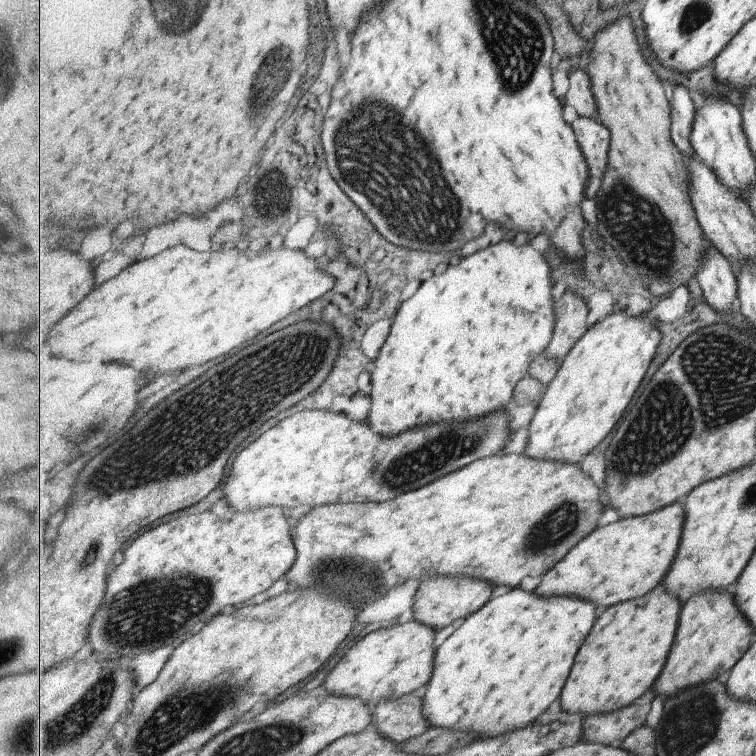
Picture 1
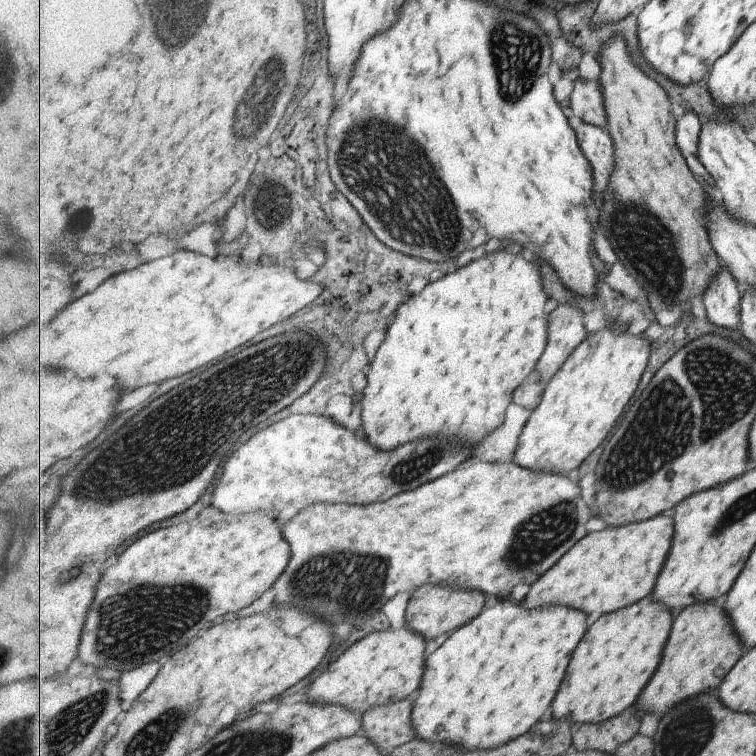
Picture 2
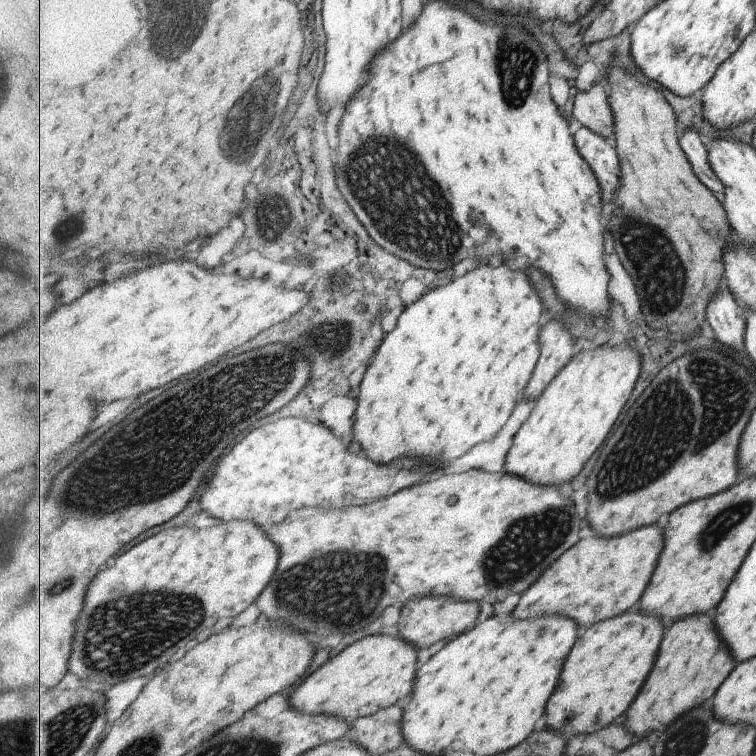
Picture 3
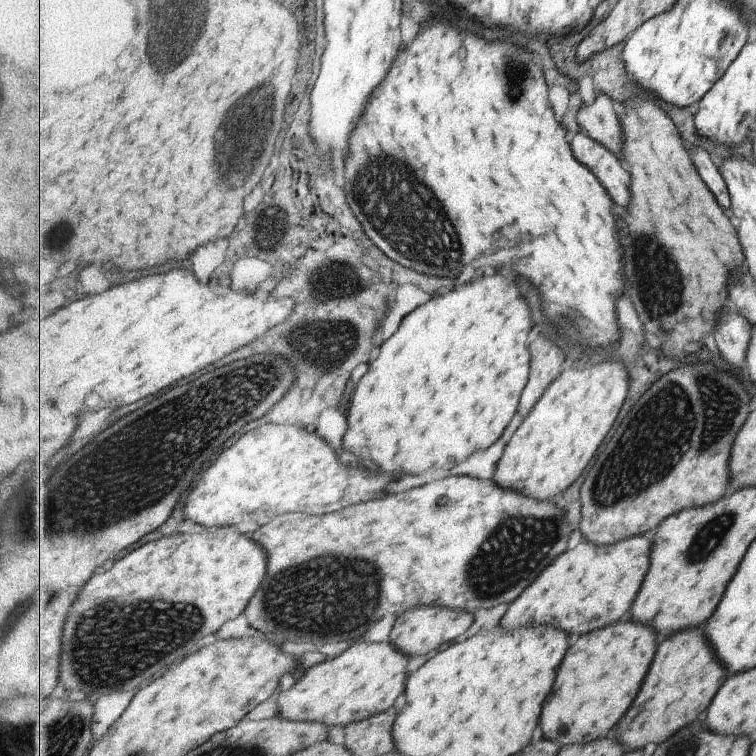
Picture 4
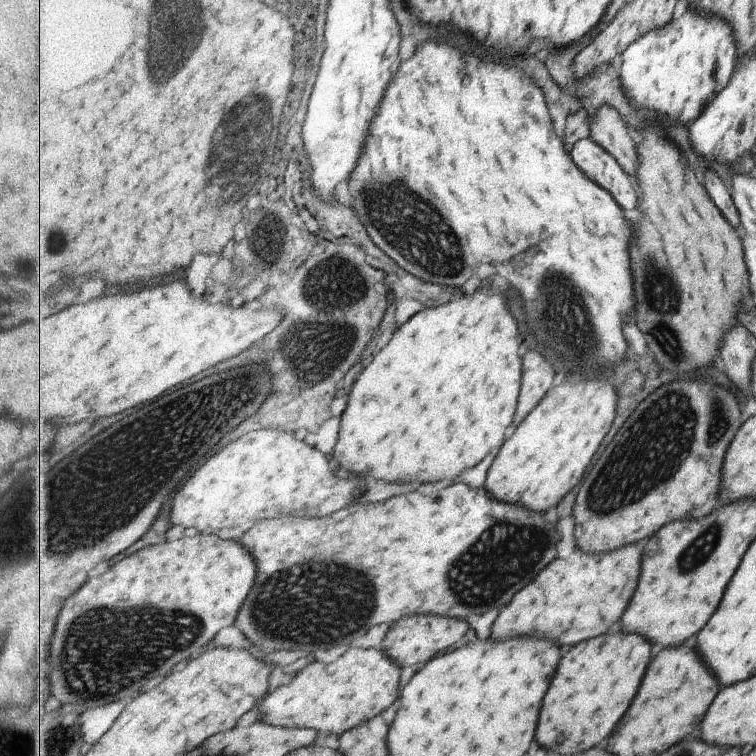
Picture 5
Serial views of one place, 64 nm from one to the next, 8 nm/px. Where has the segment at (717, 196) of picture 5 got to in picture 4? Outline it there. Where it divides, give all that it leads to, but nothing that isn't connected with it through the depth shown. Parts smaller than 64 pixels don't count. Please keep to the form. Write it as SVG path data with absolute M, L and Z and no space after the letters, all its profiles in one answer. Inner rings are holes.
M693 146L690 150L696 169L700 172L703 180L709 185L713 196L717 197L717 202L721 204L721 208L725 209L725 212L731 214L731 196L728 190L727 182L723 178L721 171L717 168L717 164L713 162L711 154L705 150L705 148L699 148L699 146Z

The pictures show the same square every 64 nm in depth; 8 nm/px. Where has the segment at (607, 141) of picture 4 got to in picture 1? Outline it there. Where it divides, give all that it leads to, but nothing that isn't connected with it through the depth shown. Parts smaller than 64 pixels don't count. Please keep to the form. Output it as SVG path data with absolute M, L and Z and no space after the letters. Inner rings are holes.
M575 68L569 75L569 92L564 100L567 105L573 106L581 118L599 120L599 106L593 94L593 82L588 73Z

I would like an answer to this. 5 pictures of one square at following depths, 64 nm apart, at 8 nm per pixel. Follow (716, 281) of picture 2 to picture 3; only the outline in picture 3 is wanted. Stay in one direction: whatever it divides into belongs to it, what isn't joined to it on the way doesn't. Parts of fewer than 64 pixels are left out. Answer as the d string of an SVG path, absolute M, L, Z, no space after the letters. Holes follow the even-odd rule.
M729 288L715 294L707 306L707 318L717 332L719 340L735 350L743 348L743 336L745 336L745 324L749 314L746 308L735 302L737 298Z

